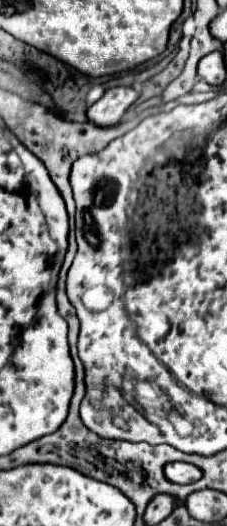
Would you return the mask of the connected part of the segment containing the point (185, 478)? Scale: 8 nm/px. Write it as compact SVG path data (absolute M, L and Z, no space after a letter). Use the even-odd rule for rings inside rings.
M184 461L168 463L164 467L164 473L172 483L194 483L194 481L198 481L202 477L200 467L194 467L192 463L184 463Z

